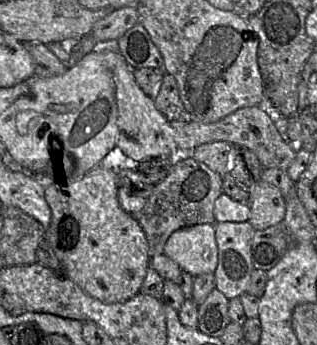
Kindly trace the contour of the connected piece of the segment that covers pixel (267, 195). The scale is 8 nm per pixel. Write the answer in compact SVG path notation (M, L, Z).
M259 181L251 189L249 223L255 230L265 230L281 223L286 214L286 202L276 186Z

